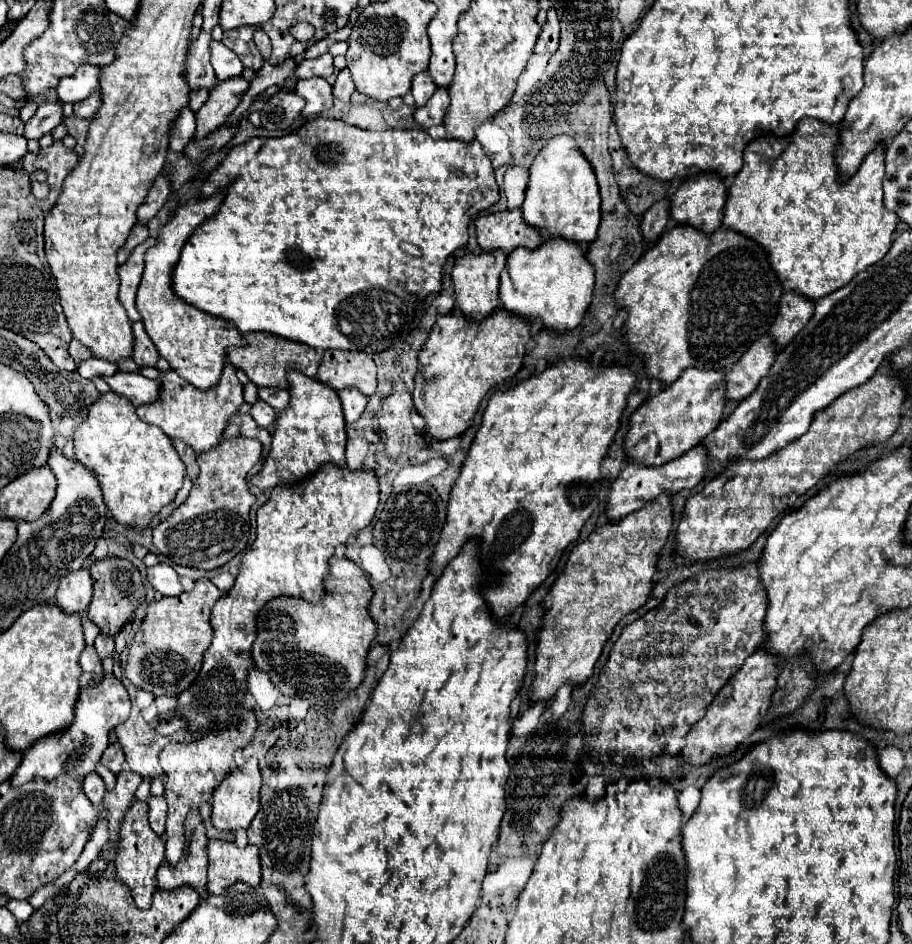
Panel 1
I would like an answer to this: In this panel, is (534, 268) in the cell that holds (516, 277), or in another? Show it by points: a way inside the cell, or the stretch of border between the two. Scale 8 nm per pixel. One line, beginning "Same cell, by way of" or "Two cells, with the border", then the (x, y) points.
Same cell, by way of (525, 272)

